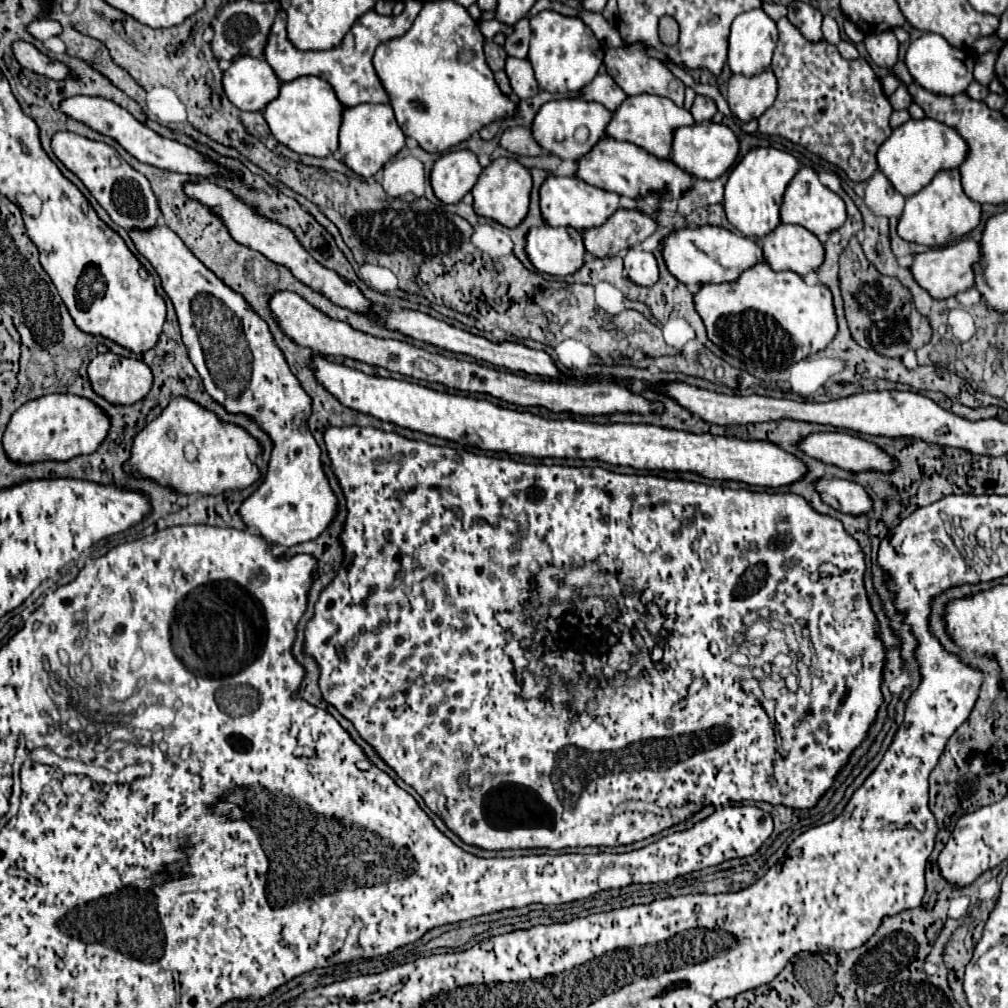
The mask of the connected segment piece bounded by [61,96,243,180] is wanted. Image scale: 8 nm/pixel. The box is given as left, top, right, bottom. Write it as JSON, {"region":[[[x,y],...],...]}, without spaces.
{"region":[[[73,96],[73,98],[67,98],[61,104],[61,110],[67,116],[71,116],[71,118],[75,118],[79,122],[85,122],[87,126],[91,126],[99,134],[105,134],[105,136],[117,140],[139,162],[157,166],[161,170],[181,172],[181,174],[189,174],[189,176],[201,176],[201,178],[207,178],[207,180],[211,180],[211,178],[241,180],[243,178],[241,172],[235,172],[235,170],[229,170],[229,168],[221,166],[219,162],[211,160],[207,154],[201,154],[199,150],[189,148],[189,146],[185,146],[185,144],[181,144],[177,140],[169,140],[169,138],[159,136],[157,132],[153,132],[151,128],[147,128],[145,124],[141,124],[139,120],[135,120],[125,108],[117,106],[111,100],[105,100],[105,98],[89,98],[89,96]]]}

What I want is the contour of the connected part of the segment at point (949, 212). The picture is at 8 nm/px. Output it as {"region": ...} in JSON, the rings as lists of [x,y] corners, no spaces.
{"region":[[[945,170],[939,172],[929,186],[925,186],[921,192],[913,194],[905,202],[903,216],[897,224],[897,232],[907,242],[917,242],[925,246],[945,246],[973,228],[977,228],[981,222],[981,204],[973,202],[961,186],[961,172],[959,170]]]}

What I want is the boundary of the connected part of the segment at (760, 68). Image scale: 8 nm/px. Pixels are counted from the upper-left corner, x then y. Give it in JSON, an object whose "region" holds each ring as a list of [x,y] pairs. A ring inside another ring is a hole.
{"region":[[[749,10],[739,14],[733,20],[731,36],[729,36],[729,68],[733,74],[757,76],[771,66],[773,50],[777,46],[777,26],[775,22],[761,10]]]}

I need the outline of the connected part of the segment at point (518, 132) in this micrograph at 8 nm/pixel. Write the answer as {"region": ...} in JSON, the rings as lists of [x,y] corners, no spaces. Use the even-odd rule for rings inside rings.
{"region":[[[521,126],[505,130],[499,144],[511,154],[519,154],[519,156],[541,156],[543,154],[543,148],[535,142],[533,132]]]}

